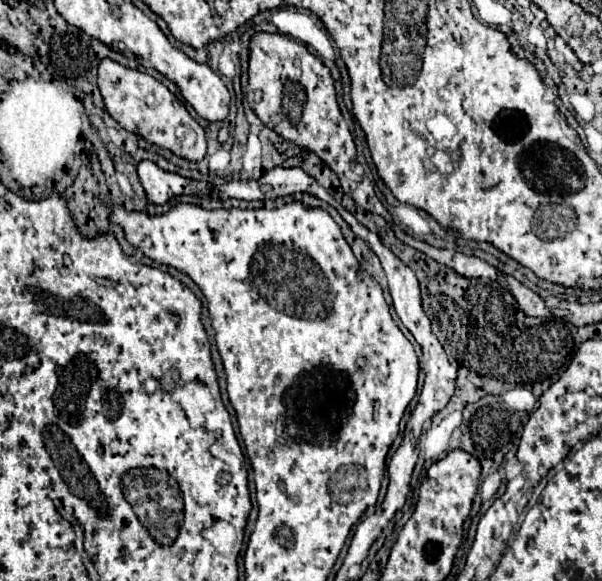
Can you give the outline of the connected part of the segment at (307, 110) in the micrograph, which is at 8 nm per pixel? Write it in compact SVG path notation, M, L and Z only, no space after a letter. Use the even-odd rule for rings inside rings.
M255 32L249 40L249 88L247 88L247 100L249 106L255 110L259 120L273 128L283 138L309 148L315 152L341 180L341 188L347 196L351 196L361 208L367 212L383 216L395 230L397 238L405 244L413 246L415 250L425 252L433 260L453 268L461 276L467 278L481 278L487 270L487 262L477 256L465 256L457 250L445 250L445 248L433 248L427 242L415 240L407 236L391 218L391 214L383 208L379 202L373 186L361 186L363 182L363 168L357 164L355 158L355 142L353 136L341 116L337 94L335 94L335 80L331 76L331 70L313 56L303 44L283 36L283 34L269 34L269 32ZM283 92L285 92L285 106L283 106Z

